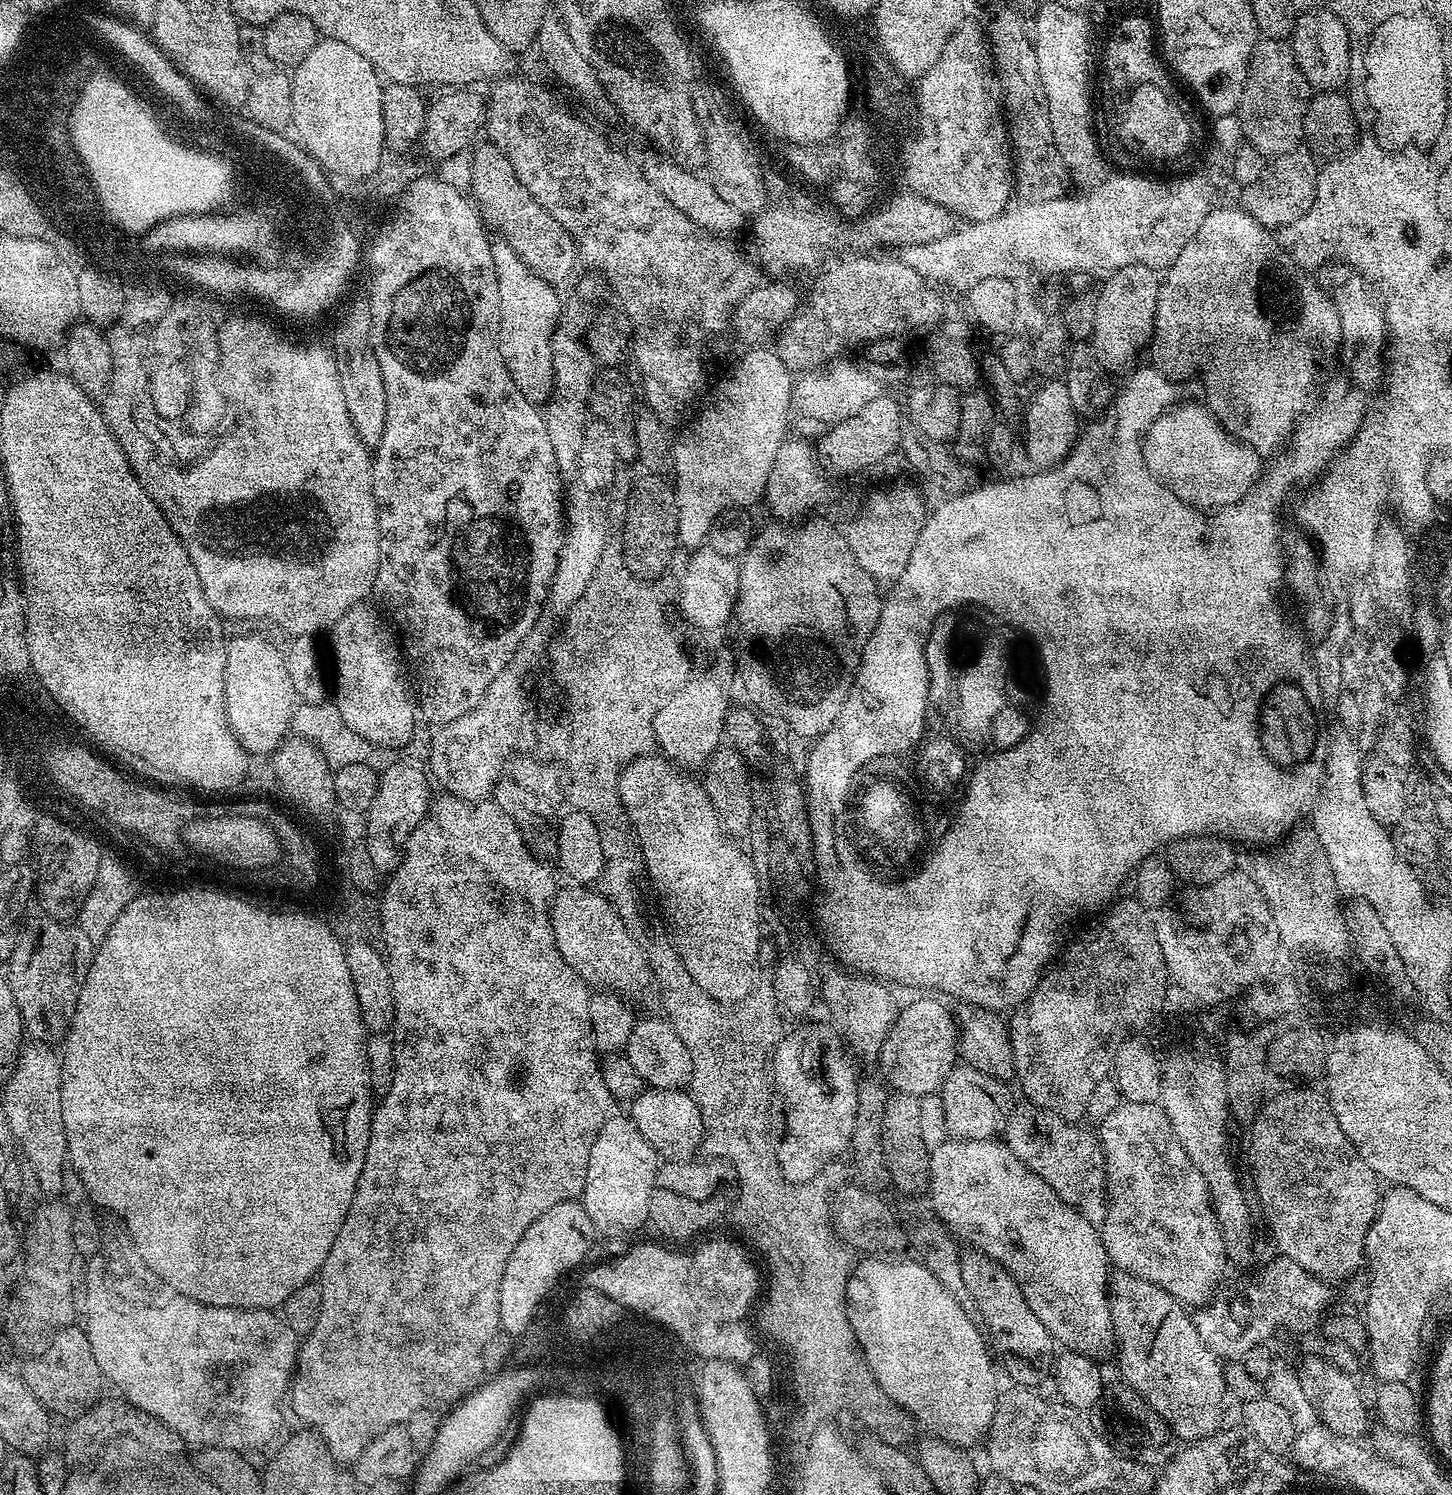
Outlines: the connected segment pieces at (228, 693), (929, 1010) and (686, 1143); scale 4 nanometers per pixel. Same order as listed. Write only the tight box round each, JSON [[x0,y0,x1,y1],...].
[[224,636,298,757],[878,1000,958,1096],[630,1087,704,1158]]

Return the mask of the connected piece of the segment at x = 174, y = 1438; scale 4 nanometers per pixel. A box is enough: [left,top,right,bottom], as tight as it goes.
[62,1398,186,1466]

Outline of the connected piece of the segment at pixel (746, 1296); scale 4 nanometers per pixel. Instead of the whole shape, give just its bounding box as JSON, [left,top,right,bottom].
[590,1240,762,1366]

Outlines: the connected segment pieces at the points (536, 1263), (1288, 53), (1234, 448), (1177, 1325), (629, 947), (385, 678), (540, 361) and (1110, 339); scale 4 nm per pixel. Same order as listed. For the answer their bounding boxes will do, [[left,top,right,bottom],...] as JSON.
[[498,1200,594,1335],[1238,39,1310,158],[1145,407,1258,510],[1108,1271,1228,1441],[552,886,654,998],[330,606,418,749],[492,238,562,406],[1090,264,1161,373]]

